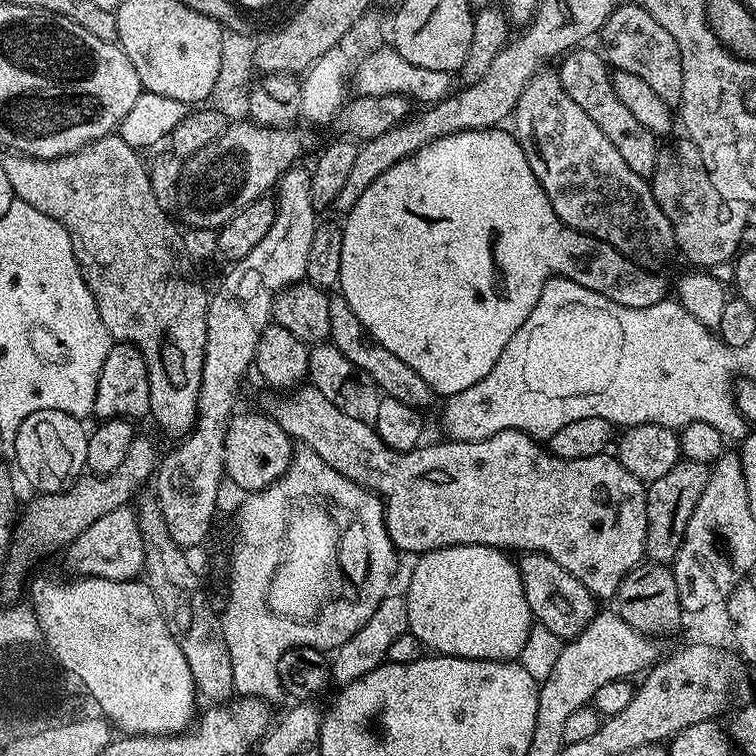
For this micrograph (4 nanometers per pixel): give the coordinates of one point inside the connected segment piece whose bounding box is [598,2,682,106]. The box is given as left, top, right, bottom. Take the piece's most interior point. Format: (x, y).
(633, 42)

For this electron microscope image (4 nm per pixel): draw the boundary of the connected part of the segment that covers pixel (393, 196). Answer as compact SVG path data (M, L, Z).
M500 126L487 128L486 130L466 130L458 134L450 134L446 138L430 141L426 146L422 146L422 150L418 150L412 156L407 156L402 162L390 166L390 170L386 170L386 174L378 174L378 178L374 178L374 182L370 182L370 186L366 186L366 190L362 190L362 198L358 198L356 205L347 209L345 216L348 217L342 220L344 233L342 234L339 295L344 297L344 300L350 306L350 310L354 312L358 322L362 322L365 330L379 344L386 346L386 350L390 350L390 354L395 354L397 358L402 358L402 362L406 362L406 366L410 370L414 370L414 374L418 374L418 378L422 378L422 382L426 382L426 386L430 386L433 393L440 398L453 396L462 390L470 390L470 386L474 386L474 382L482 382L482 378L486 378L486 374L490 374L490 370L494 370L494 362L498 362L498 358L502 358L502 350L506 350L506 342L510 342L510 338L514 338L514 334L520 329L522 322L526 322L526 318L530 318L530 310L534 310L534 306L538 306L538 298L542 294L542 290L547 286L549 280L557 276L565 276L567 280L578 282L578 286L586 286L586 290L594 290L594 294L602 294L606 298L610 298L610 302L618 302L618 306L626 306L627 308L654 306L658 302L669 299L670 296L670 282L668 286L667 278L659 276L661 274L659 271L643 268L641 264L634 263L633 260L622 255L617 248L610 246L610 242L602 242L598 238L587 236L584 232L575 232L574 229L562 222L562 218L558 218L558 214L554 214L554 206L550 206L550 198L546 198L546 190L542 190L538 178L534 178L534 170L530 170L530 162L526 162L526 154L522 150L519 140L516 139L511 131L503 132L504 130Z

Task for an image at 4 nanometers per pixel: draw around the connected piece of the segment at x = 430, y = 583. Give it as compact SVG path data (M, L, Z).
M458 544L423 553L408 580L408 632L441 656L515 661L534 617L522 590L520 569L508 556L507 551L485 544Z

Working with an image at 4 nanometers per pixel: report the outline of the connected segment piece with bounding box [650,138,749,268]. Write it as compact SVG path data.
M679 139L669 141L657 151L655 172L650 177L655 201L674 230L677 251L693 267L712 268L708 266L729 263L737 255L738 244L749 227L748 204L723 198L710 181L698 146L690 139Z

